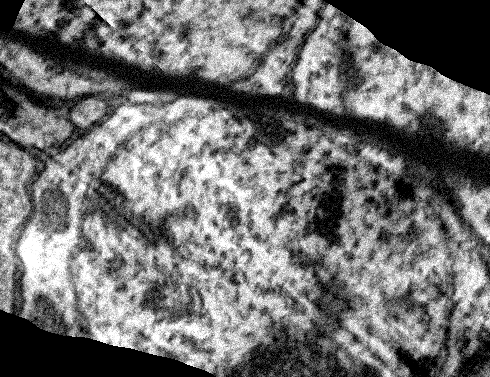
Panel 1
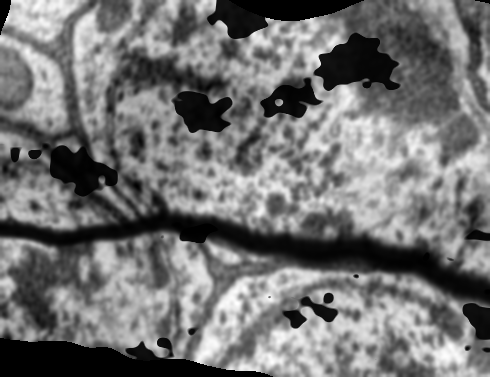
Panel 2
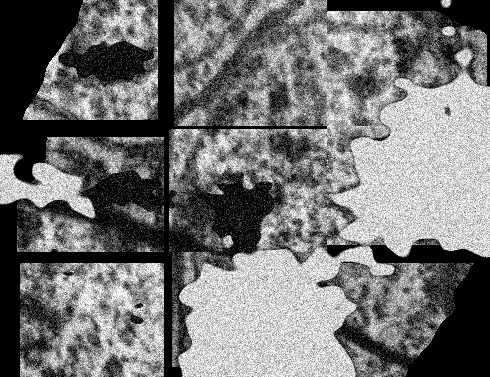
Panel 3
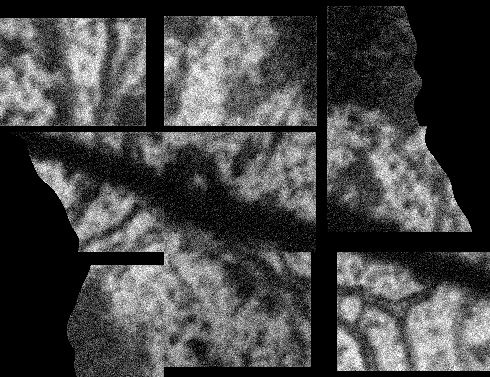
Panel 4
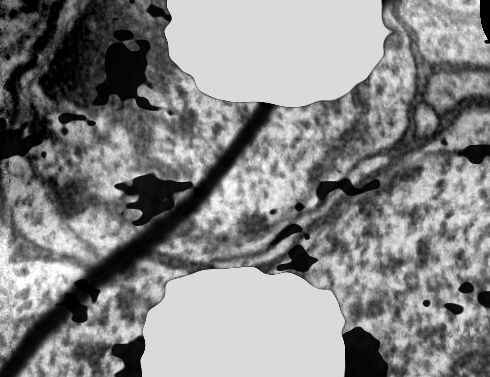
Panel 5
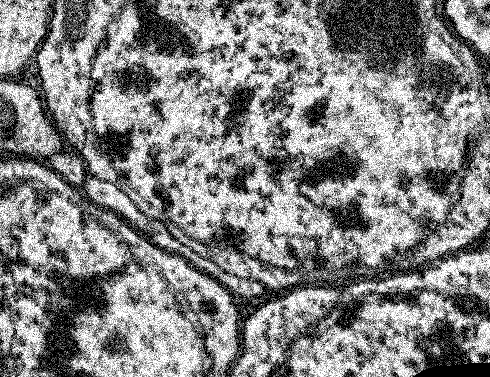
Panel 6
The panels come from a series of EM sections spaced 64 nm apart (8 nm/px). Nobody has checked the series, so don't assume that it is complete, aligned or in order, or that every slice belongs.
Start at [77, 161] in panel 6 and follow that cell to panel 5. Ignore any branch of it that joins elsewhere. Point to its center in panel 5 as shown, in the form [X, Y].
[428, 120]

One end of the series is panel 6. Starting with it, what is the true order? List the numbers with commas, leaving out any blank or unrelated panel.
6, 2, 3, 1, 4, 5

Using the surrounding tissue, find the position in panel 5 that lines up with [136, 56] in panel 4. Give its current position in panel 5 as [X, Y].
[91, 242]

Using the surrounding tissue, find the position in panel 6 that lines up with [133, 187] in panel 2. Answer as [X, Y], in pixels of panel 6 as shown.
[133, 185]

